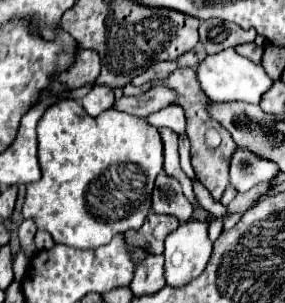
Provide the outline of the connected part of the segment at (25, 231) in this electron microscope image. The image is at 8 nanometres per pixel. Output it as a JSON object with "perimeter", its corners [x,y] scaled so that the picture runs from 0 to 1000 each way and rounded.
{"perimeter":[[[88,723],[67,749],[67,795],[74,795],[74,815],[95,822],[95,848],[109,848],[130,822],[116,809],[116,776],[130,769],[130,743],[116,743],[116,729]]]}

